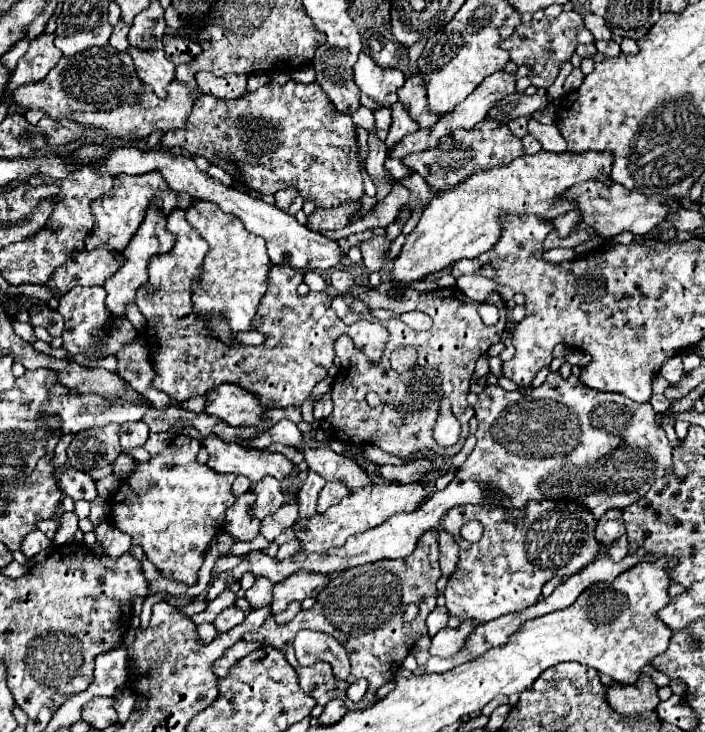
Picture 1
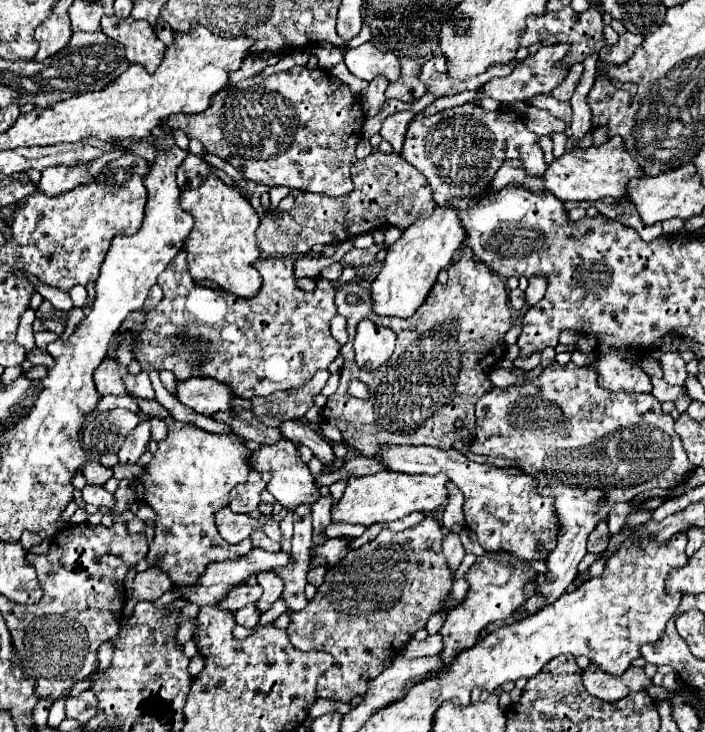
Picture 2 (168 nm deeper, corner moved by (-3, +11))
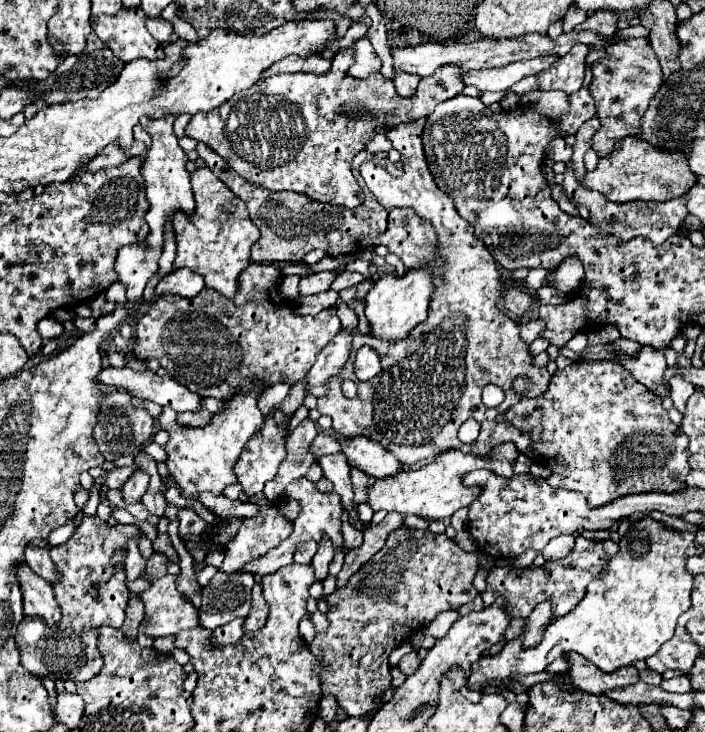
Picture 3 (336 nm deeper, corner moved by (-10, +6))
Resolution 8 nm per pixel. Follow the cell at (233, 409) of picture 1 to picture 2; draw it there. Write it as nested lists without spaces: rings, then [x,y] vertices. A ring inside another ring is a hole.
[[[191,378],[185,382],[177,380],[175,388],[175,398],[203,416],[211,416],[217,410],[229,410],[231,398],[235,398],[227,384],[221,384],[211,378]]]

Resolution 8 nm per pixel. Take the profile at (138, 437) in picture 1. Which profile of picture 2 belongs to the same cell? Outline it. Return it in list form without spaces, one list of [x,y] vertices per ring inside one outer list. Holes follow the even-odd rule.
[[[143,420],[125,440],[125,444],[119,450],[119,464],[135,464],[145,452],[147,444],[151,440],[151,426],[149,420]]]

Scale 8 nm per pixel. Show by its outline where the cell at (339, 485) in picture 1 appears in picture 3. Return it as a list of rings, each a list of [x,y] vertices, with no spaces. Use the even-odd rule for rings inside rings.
[[[326,535],[326,537],[320,539],[318,551],[316,551],[314,559],[312,559],[312,567],[316,569],[316,579],[318,579],[318,581],[324,581],[324,579],[326,579],[326,575],[328,575],[328,565],[330,565],[332,559],[334,559],[334,547],[332,547],[330,537]]]

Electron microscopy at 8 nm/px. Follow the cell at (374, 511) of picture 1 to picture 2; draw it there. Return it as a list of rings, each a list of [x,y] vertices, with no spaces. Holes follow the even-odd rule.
[[[377,472],[371,476],[349,478],[345,494],[337,506],[331,508],[333,522],[351,522],[371,526],[375,522],[399,520],[411,512],[433,512],[449,498],[447,476],[409,476],[399,472]]]

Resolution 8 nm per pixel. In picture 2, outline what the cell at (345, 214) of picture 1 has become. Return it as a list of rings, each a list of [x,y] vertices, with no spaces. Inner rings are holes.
[[[373,152],[352,165],[351,176],[354,184],[351,194],[343,198],[327,198],[319,194],[297,192],[293,208],[289,212],[277,212],[279,220],[267,220],[267,216],[263,216],[259,196],[265,192],[265,186],[249,180],[235,182],[235,186],[247,194],[247,200],[261,218],[261,224],[257,228],[261,254],[265,256],[291,256],[293,252],[307,254],[315,244],[339,244],[359,234],[373,232],[385,226],[395,226],[403,232],[415,220],[427,218],[435,210],[435,200],[431,196],[431,188],[425,176],[397,154]]]

